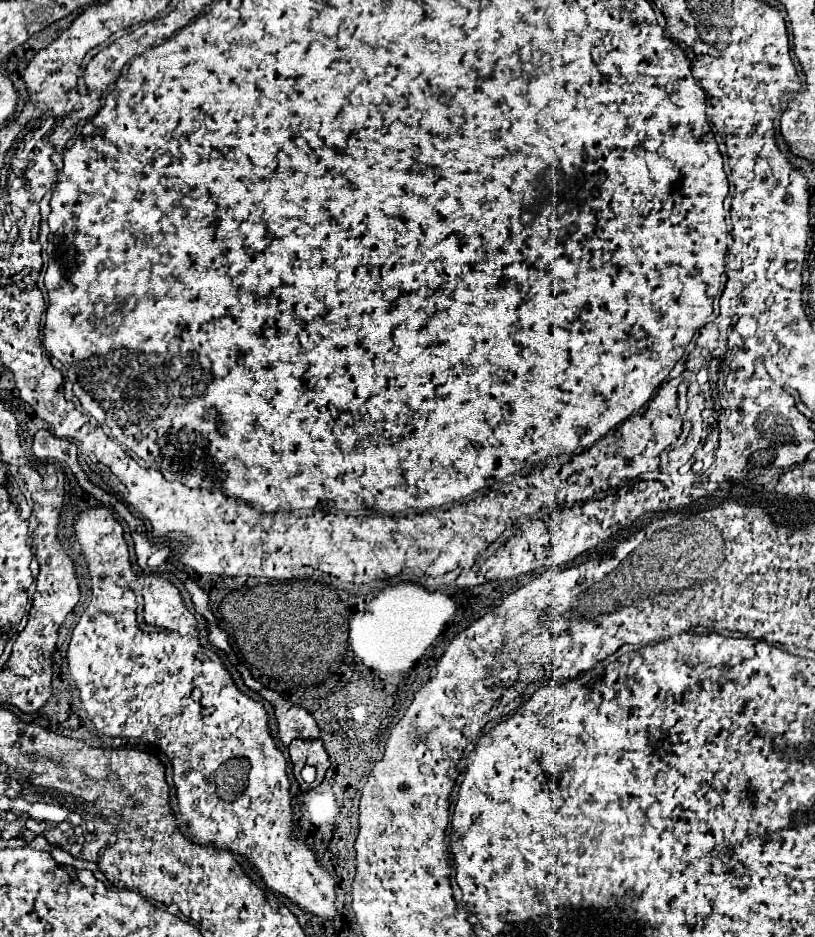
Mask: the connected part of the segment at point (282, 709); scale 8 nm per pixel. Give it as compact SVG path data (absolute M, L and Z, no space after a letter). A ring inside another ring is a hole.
M242 675L242 679L252 691L256 691L262 699L266 699L274 705L276 719L278 719L278 735L284 745L290 745L292 739L318 737L316 719L304 707L298 707L298 705L290 703L288 699L282 699L282 695L278 695L278 691L272 691L268 687L264 687L262 683L256 683L256 679L252 679L252 675Z

